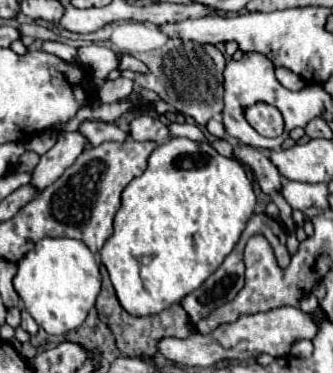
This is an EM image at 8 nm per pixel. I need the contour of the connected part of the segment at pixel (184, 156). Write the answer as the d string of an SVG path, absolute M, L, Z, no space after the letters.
M189 138L159 144L147 170L121 192L113 234L99 252L121 306L133 316L151 316L181 302L221 266L253 208L253 184L241 164Z

